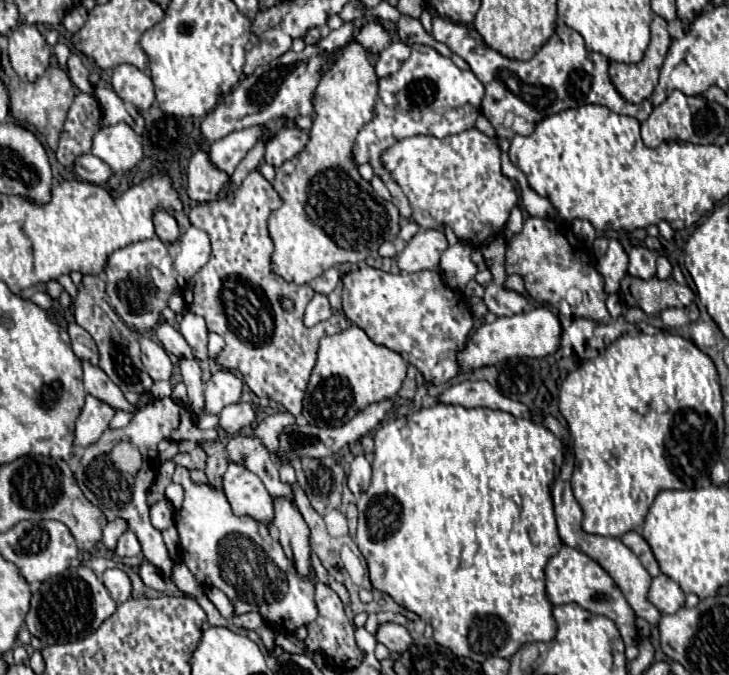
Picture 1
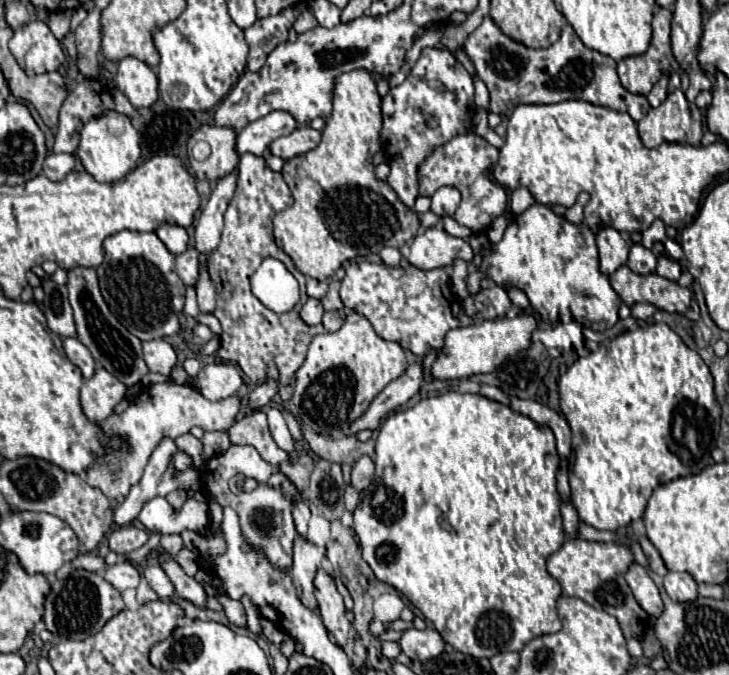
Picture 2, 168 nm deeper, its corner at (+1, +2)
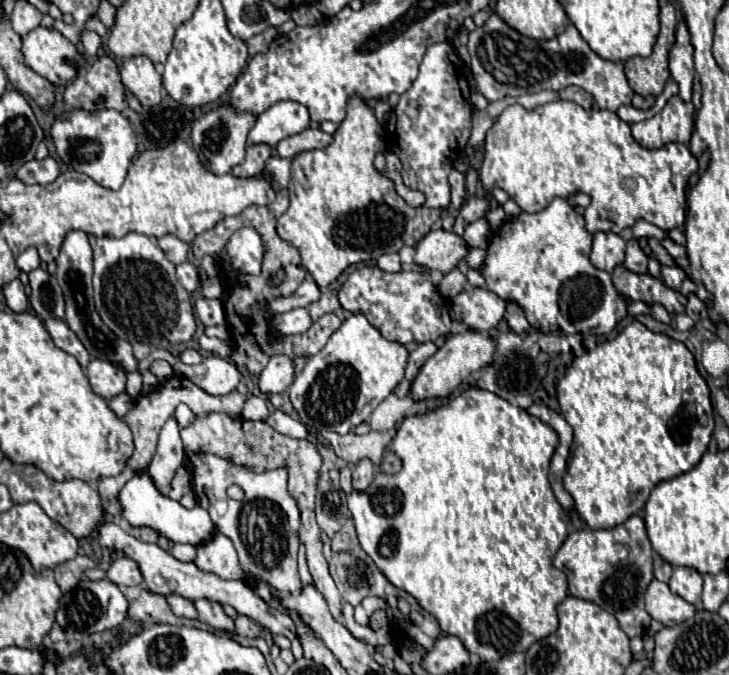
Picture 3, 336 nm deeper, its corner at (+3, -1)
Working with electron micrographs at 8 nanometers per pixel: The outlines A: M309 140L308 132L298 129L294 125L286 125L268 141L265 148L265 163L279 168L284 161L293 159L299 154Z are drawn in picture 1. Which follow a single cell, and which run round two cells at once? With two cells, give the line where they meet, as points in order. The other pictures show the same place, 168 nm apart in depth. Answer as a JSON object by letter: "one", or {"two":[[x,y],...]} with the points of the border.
{"A":"one"}

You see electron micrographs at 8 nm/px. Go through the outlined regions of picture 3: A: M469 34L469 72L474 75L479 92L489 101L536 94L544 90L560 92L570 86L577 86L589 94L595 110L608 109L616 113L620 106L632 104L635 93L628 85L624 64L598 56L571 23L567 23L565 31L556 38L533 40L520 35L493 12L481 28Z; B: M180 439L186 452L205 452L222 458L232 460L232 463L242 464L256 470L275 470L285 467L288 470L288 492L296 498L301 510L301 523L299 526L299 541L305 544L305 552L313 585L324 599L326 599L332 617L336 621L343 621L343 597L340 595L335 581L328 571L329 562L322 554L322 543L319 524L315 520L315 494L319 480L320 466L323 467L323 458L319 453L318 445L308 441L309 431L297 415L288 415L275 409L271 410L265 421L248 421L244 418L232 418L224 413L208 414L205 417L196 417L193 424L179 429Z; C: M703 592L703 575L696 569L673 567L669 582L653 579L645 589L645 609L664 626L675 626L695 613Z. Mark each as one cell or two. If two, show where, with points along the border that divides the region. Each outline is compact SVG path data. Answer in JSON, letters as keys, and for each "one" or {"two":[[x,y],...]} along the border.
{"A":"one","B":{"two":[[265,420],[271,427],[284,435],[296,439],[305,439]]},"C":{"two":[[667,582],[673,593],[695,606]]}}

